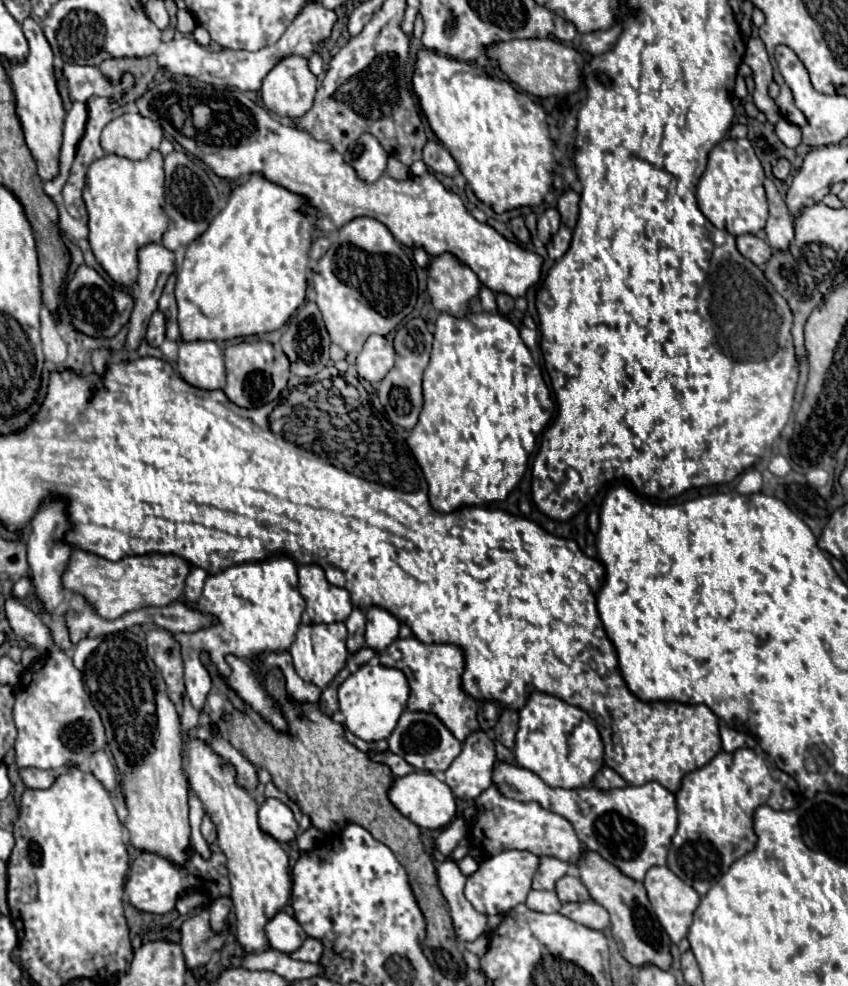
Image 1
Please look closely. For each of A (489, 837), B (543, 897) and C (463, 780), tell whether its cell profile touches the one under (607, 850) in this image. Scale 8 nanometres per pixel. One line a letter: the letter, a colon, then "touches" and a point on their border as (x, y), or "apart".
A: touches (544, 809)
B: apart
C: touches (492, 772)

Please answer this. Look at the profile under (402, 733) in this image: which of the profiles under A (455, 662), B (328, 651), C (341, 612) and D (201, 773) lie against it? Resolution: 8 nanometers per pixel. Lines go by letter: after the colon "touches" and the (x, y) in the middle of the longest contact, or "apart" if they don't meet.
A: touches (438, 719)
B: apart
C: apart
D: apart

